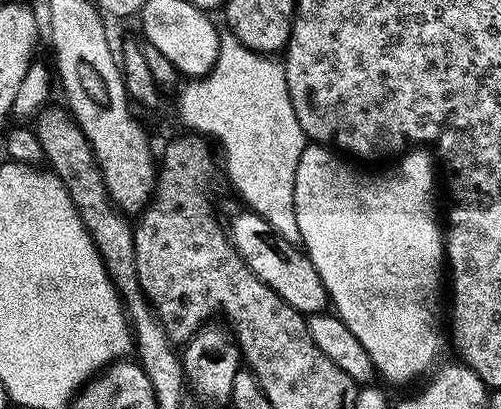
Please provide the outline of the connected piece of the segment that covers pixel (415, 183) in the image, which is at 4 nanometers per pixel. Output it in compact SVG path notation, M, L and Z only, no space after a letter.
M306 143L299 158L299 166L295 170L295 214L299 222L303 250L311 258L315 270L319 270L319 278L323 278L323 286L328 292L328 299L336 315L341 317L347 330L351 330L351 334L355 334L355 338L363 342L363 350L367 350L376 375L382 376L389 384L409 384L416 376L423 375L440 358L445 344L447 348L447 332L446 329L445 332L441 329L441 272L443 276L443 265L446 263L445 238L442 221L437 221L437 204L433 201L434 153L429 150L409 150L398 160L401 161L386 172L360 172L359 169L352 168L348 164L350 161L338 155L332 147Z

